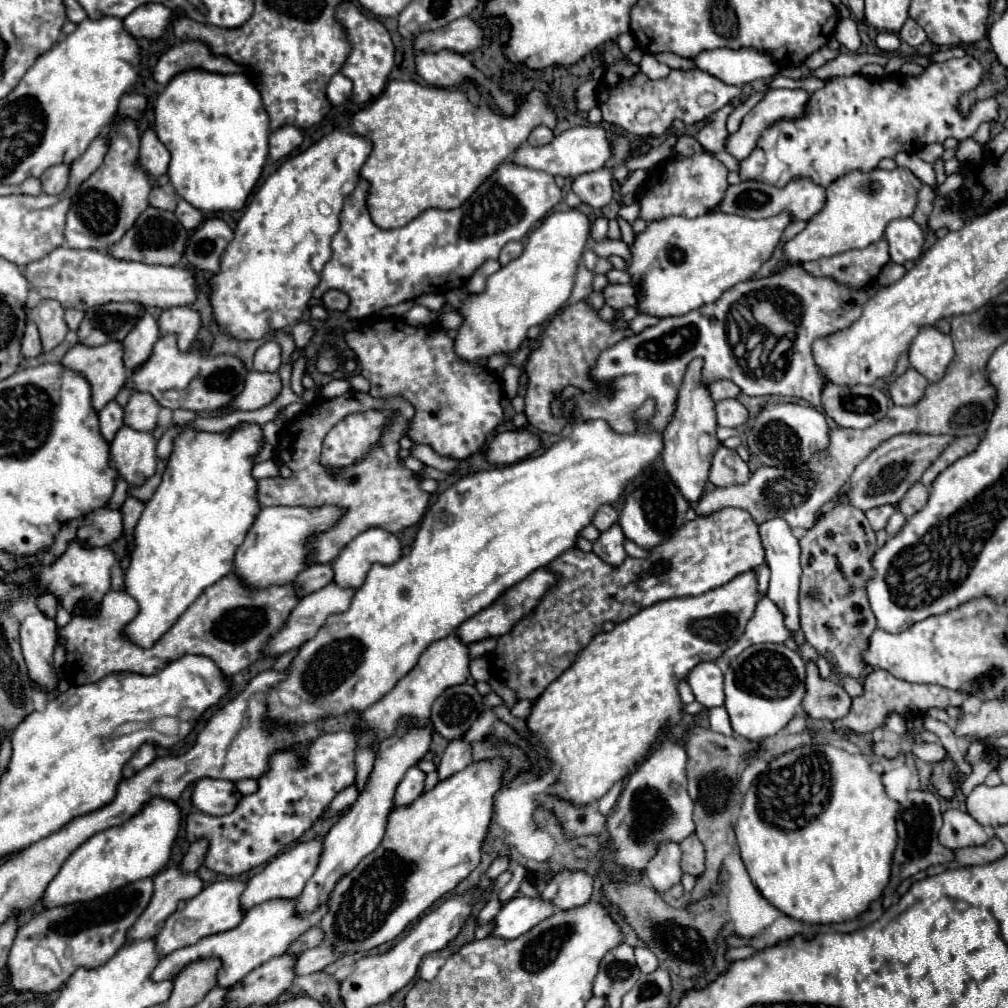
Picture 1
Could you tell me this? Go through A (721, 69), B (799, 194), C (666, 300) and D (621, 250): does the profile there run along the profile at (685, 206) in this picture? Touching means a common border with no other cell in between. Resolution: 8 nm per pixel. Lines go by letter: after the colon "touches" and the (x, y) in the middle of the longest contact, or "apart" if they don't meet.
A: apart
B: touches (721, 199)
C: touches (677, 215)
D: apart

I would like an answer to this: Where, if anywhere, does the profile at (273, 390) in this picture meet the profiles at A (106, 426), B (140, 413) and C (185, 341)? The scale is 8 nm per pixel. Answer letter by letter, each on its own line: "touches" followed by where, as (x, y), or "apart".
A: apart
B: apart
C: apart

